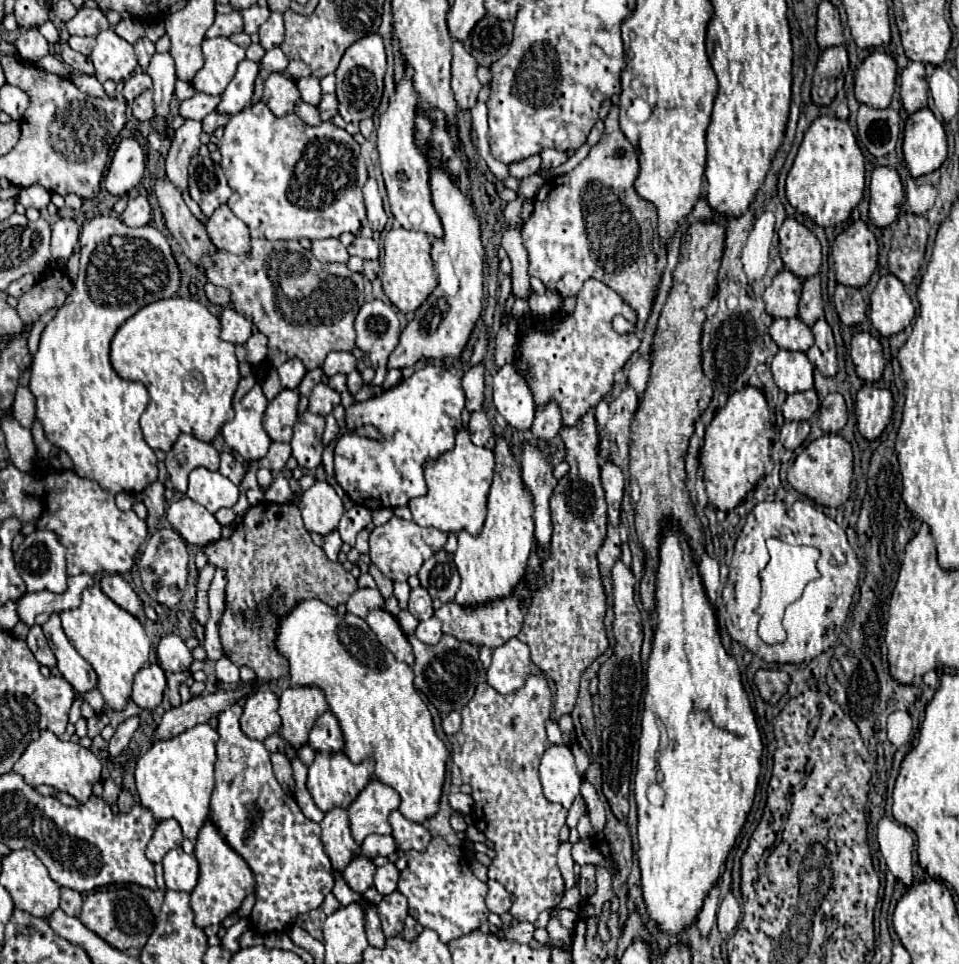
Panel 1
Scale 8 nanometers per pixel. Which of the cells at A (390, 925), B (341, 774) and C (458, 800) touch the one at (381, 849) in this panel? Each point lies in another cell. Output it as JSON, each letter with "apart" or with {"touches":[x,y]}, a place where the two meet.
{"A":"apart","B":"apart","C":"apart"}

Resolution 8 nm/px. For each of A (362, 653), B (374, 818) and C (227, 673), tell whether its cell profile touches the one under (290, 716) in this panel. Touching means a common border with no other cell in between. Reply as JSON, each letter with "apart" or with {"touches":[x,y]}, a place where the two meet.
{"A":{"touches":[318,688]},"B":"apart","C":"apart"}

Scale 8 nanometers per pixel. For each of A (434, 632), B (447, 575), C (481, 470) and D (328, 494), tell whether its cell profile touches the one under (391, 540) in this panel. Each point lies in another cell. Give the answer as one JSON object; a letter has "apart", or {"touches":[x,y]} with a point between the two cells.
{"A":"apart","B":{"touches":[428,558]},"C":{"touches":[429,526]},"D":"apart"}

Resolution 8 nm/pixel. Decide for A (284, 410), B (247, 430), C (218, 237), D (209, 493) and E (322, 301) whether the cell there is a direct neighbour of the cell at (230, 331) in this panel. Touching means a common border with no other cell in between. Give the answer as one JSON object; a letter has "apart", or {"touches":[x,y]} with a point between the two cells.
{"A":"apart","B":"apart","C":"apart","D":"apart","E":{"touches":[243,316]}}

